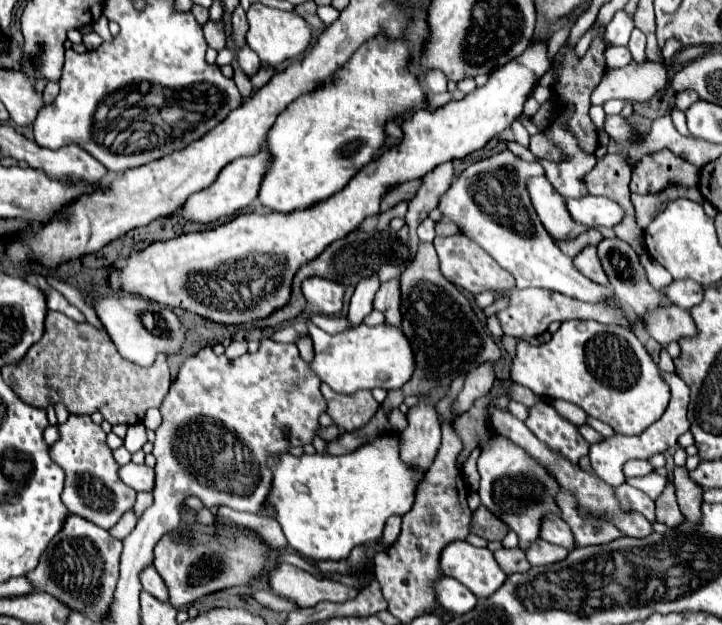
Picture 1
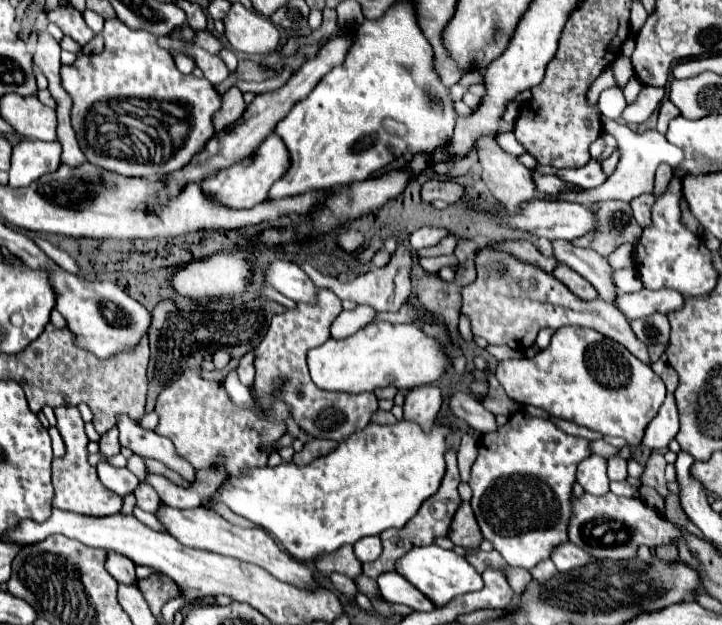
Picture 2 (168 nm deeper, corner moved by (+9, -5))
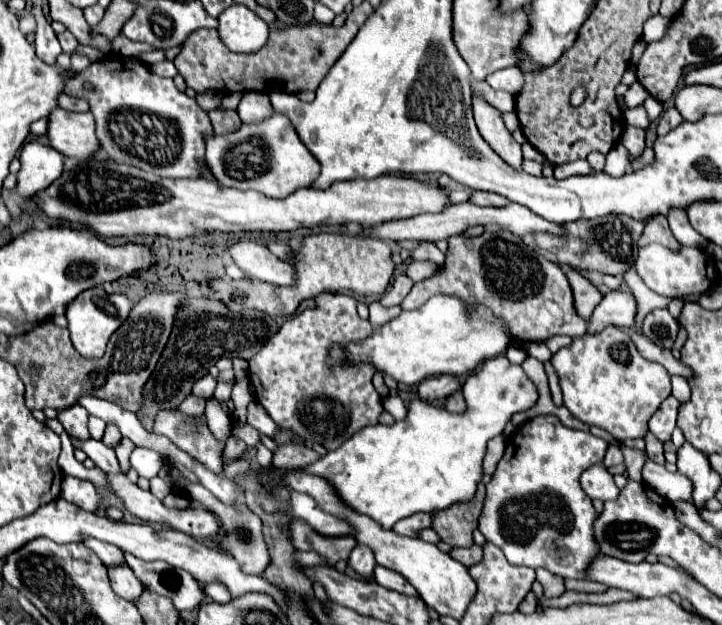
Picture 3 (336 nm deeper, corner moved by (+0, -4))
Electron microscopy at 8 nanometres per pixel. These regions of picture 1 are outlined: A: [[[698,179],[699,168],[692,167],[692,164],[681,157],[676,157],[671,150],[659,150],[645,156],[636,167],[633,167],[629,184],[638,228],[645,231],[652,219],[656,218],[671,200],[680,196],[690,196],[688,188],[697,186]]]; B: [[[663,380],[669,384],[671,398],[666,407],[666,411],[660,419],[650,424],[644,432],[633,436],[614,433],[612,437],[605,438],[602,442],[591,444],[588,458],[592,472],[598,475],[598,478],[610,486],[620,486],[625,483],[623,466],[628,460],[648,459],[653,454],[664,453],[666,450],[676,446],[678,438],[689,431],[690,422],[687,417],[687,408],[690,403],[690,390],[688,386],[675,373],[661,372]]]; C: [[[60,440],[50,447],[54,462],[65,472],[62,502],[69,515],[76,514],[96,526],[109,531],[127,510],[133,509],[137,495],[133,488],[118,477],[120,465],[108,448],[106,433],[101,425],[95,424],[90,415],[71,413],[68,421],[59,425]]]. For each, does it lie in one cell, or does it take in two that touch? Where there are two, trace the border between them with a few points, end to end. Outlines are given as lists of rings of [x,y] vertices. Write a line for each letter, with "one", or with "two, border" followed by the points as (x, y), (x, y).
A: two, border (687, 188), (685, 186), (676, 186), (673, 183), (656, 193), (631, 193)
B: one
C: one

